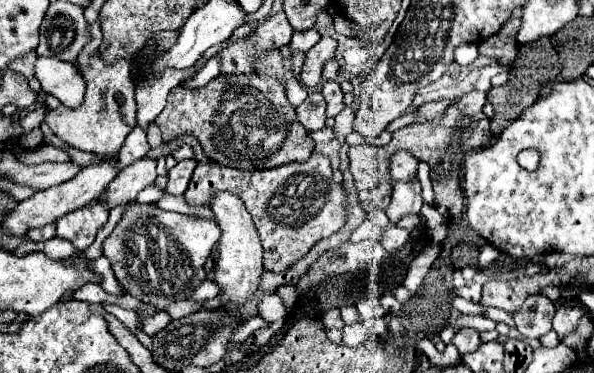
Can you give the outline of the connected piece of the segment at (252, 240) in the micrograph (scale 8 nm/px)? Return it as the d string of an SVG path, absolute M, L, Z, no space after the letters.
M220 191L212 199L210 207L216 215L216 223L222 229L220 245L218 245L218 261L214 265L214 281L220 287L220 293L226 295L226 303L222 307L226 309L236 309L246 305L250 297L254 297L260 275L262 275L262 247L260 247L260 237L256 233L256 227L252 223L252 217L248 215L244 203L240 199L234 199L232 193Z

